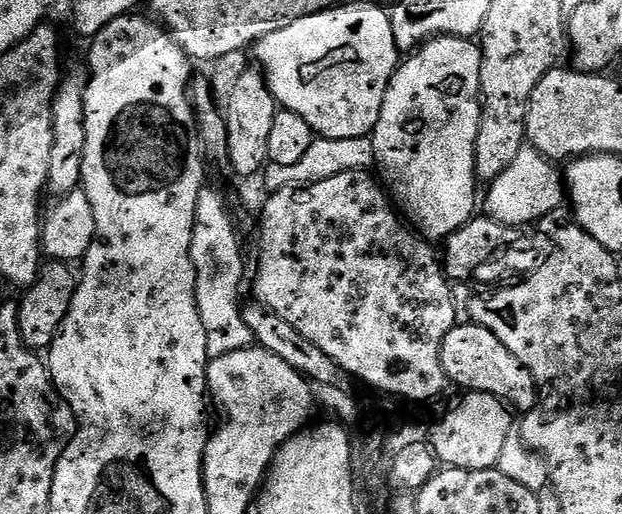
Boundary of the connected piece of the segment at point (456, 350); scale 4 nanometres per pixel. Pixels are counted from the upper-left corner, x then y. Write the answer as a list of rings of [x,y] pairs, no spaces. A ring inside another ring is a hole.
[[[473,321],[467,324],[467,327],[455,325],[442,342],[442,364],[447,380],[453,386],[455,383],[463,387],[463,392],[492,394],[515,412],[527,412],[536,398],[536,384],[530,370],[491,331]]]

